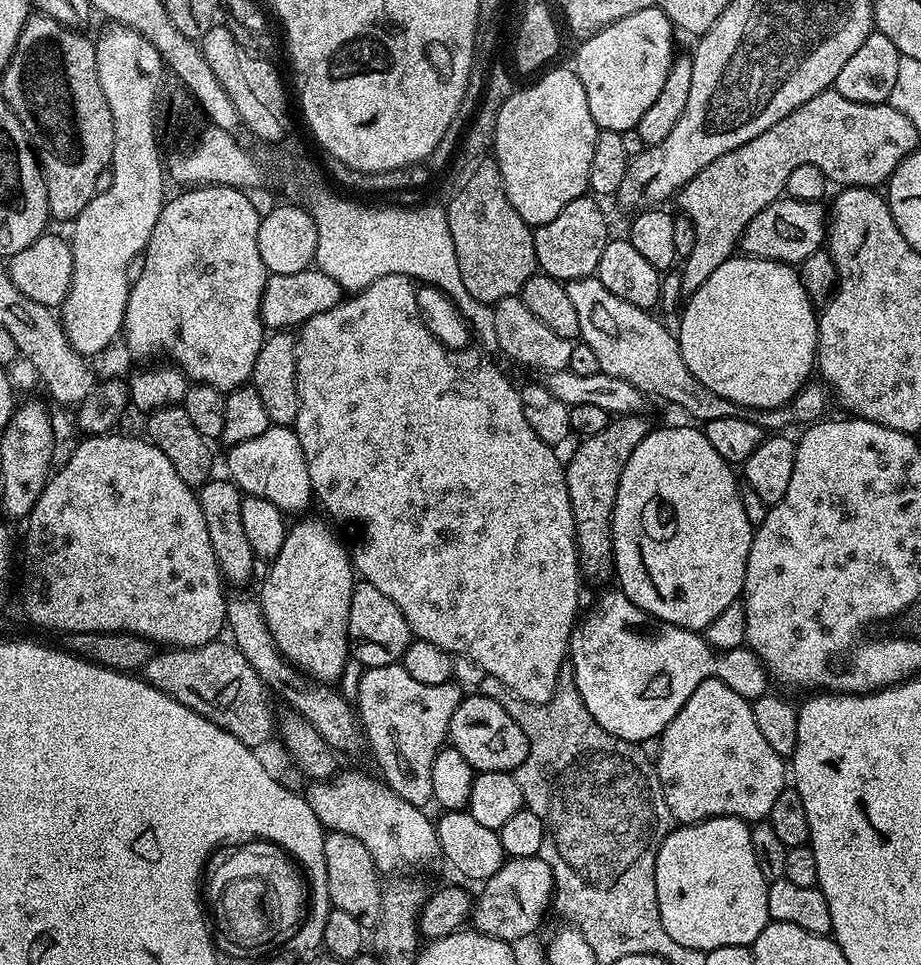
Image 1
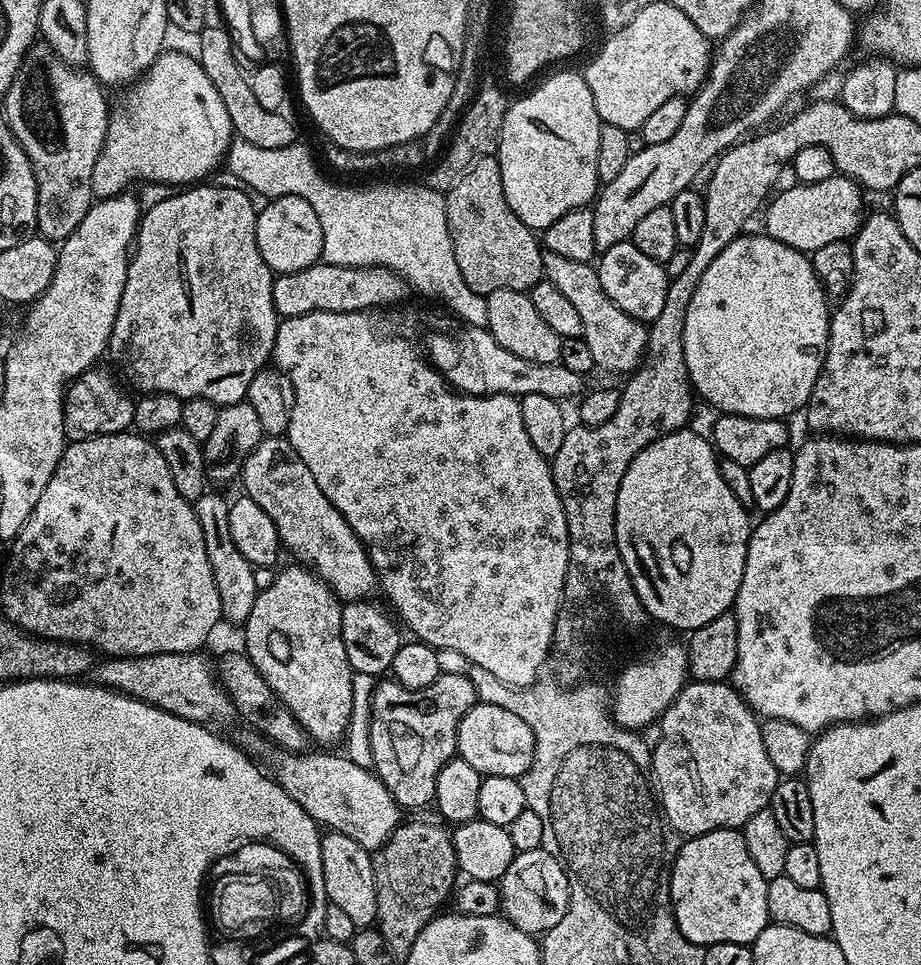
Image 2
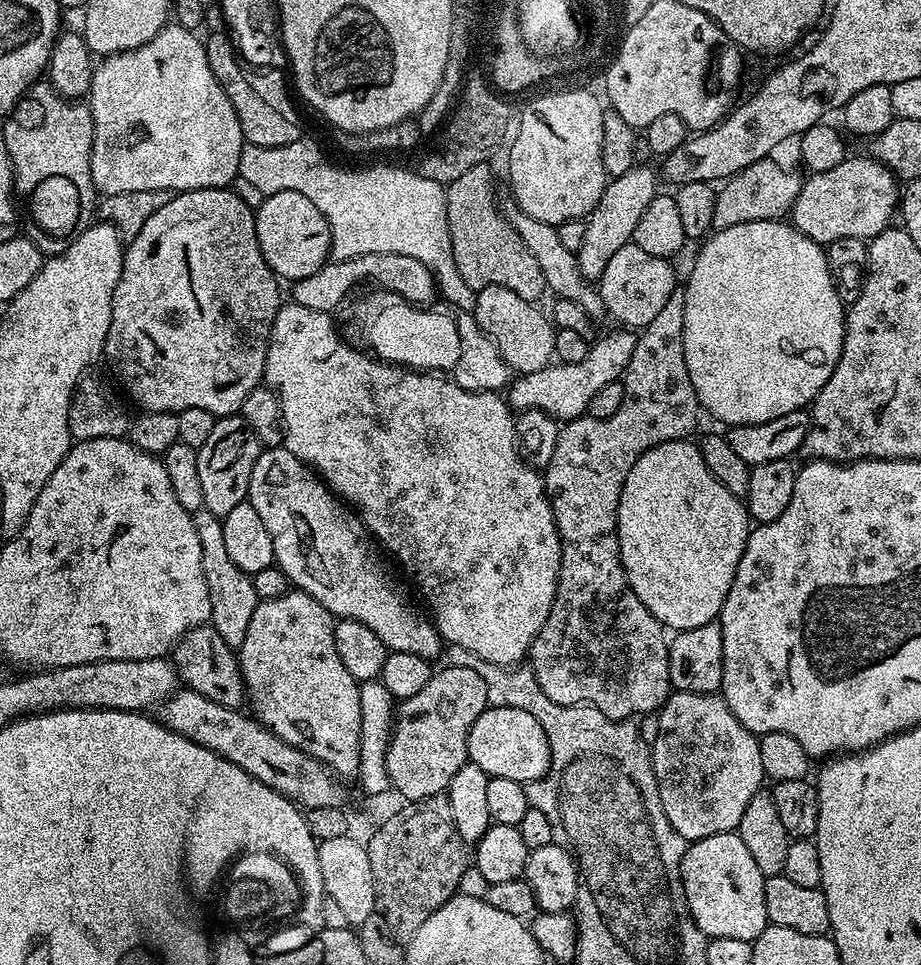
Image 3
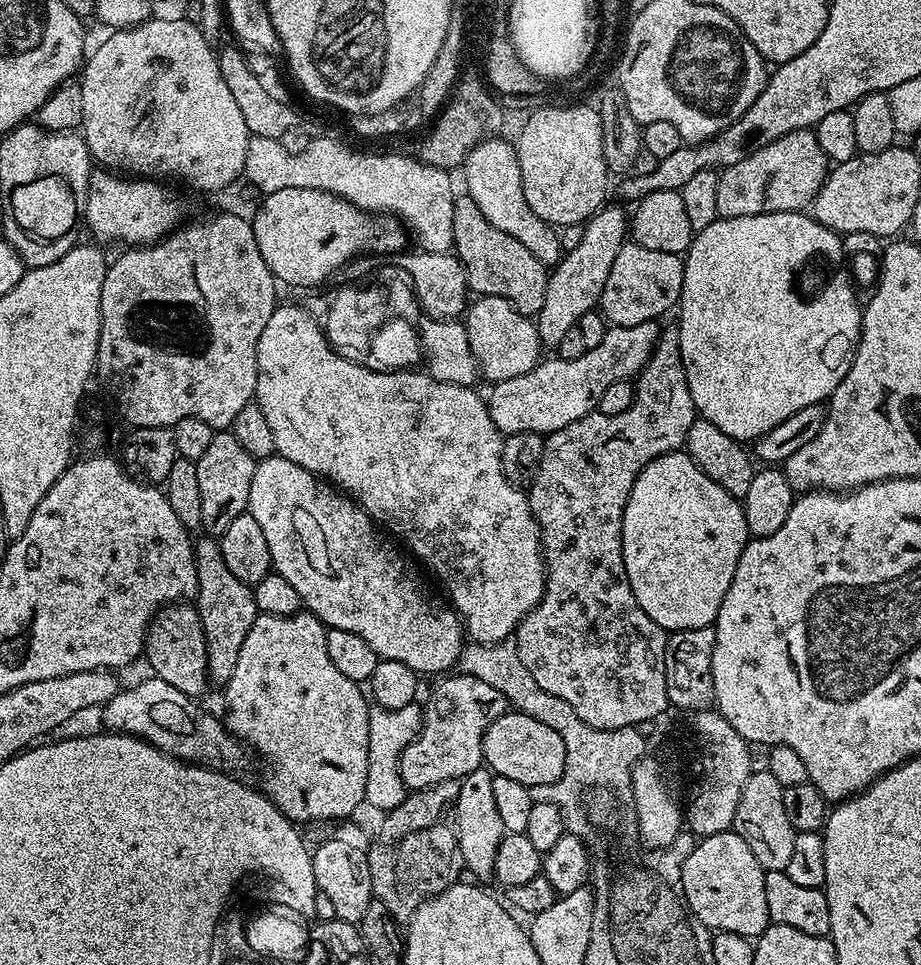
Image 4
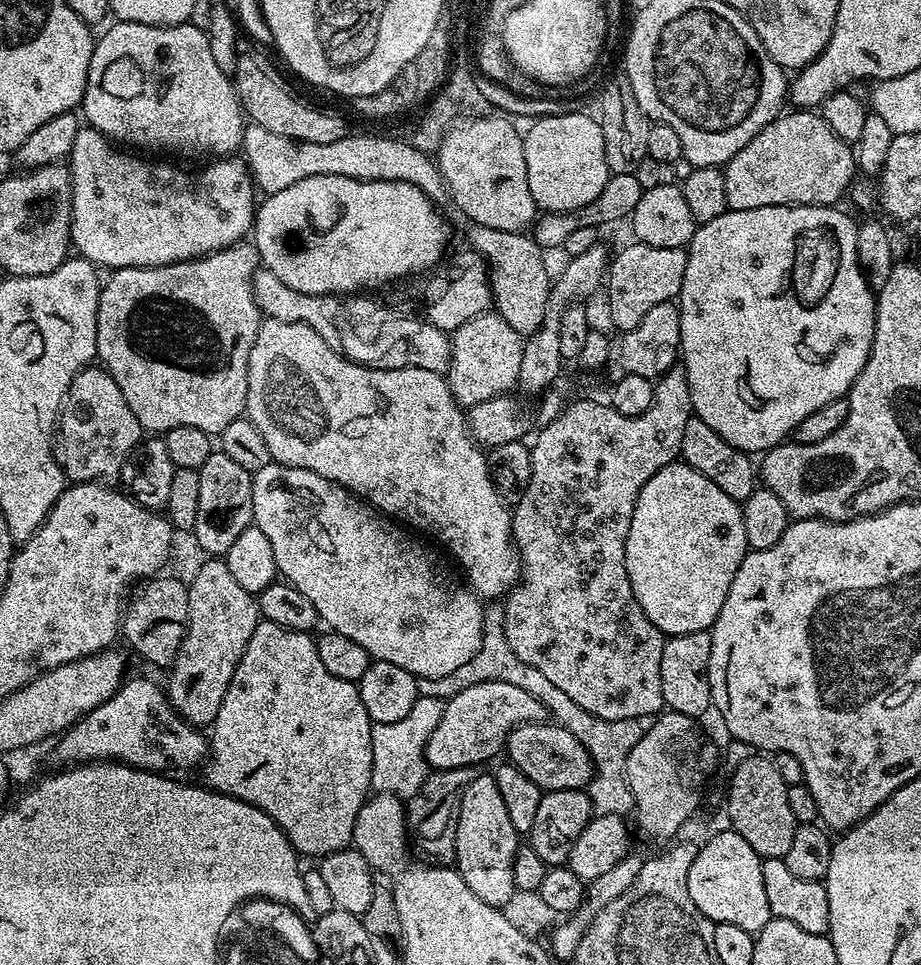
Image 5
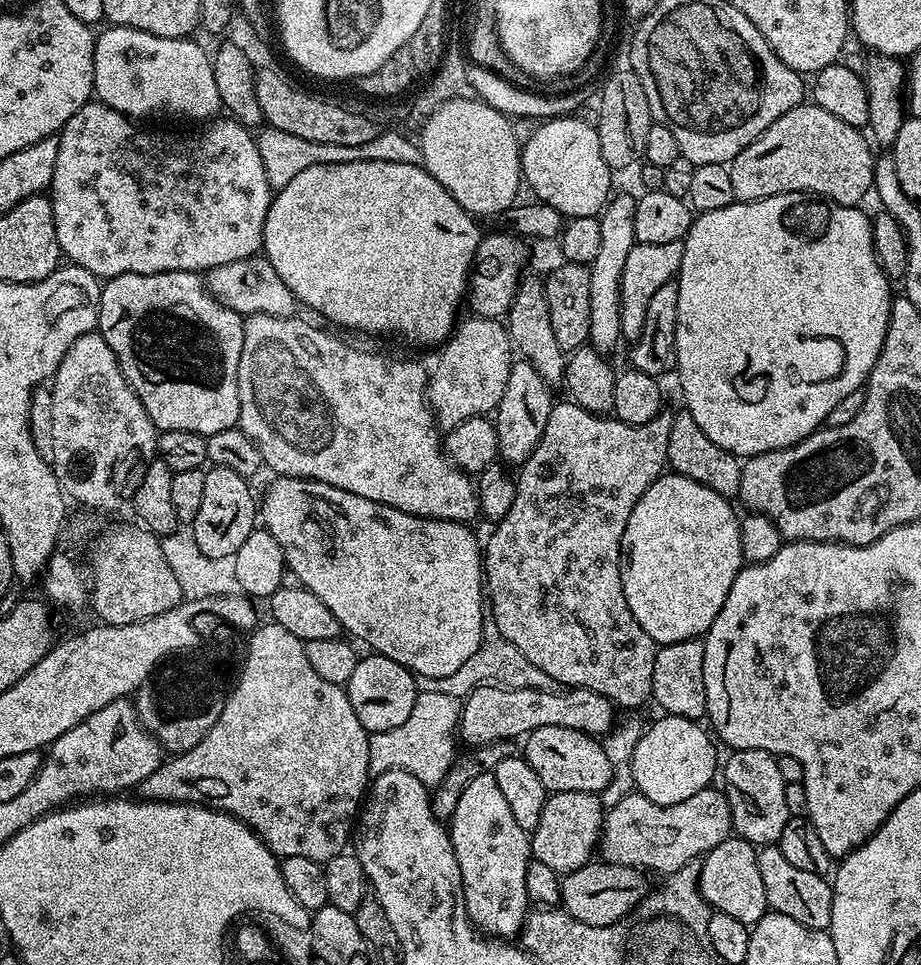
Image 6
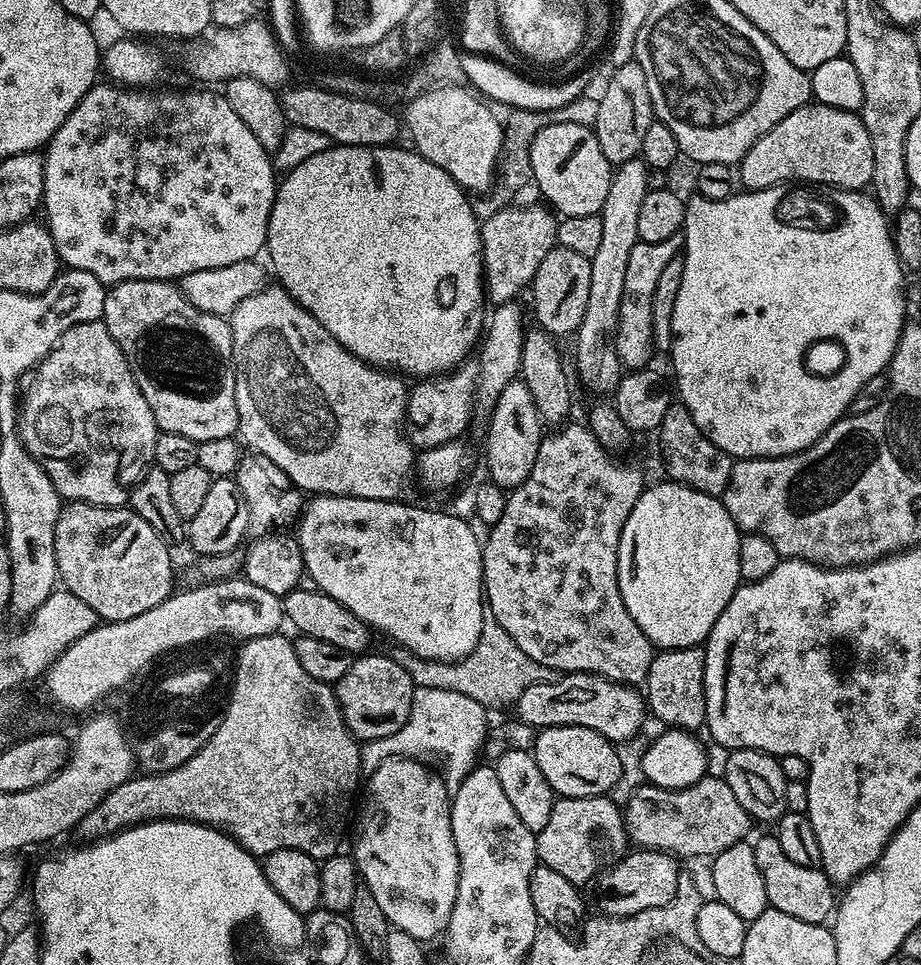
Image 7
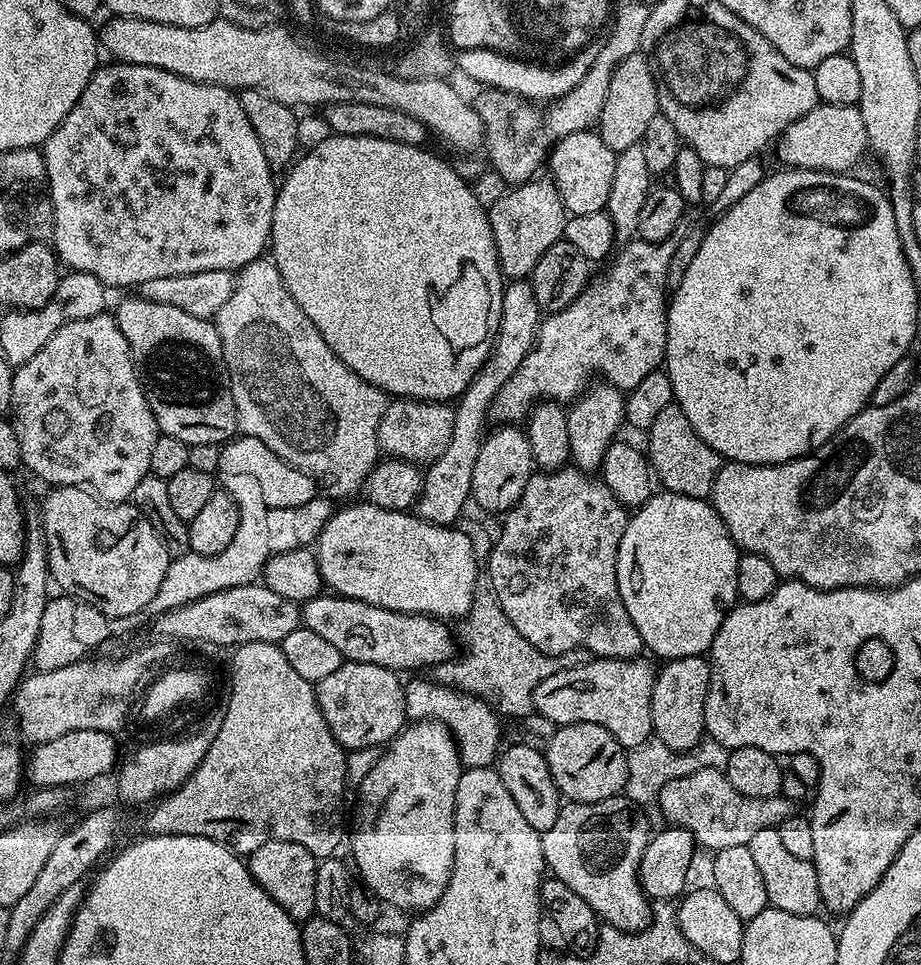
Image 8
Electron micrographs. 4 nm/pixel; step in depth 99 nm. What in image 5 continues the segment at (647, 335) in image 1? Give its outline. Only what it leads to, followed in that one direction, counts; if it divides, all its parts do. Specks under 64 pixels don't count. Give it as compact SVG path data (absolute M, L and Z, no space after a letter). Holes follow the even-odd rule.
M489 114L479 118L472 118L463 126L456 126L445 136L444 141L440 143L439 152L435 153L434 159L440 169L440 176L444 180L447 191L450 193L450 200L456 203L456 208L464 216L469 216L472 224L481 224L482 226L490 226L494 230L506 230L507 232L524 232L531 229L537 215L538 209L534 198L530 194L530 182L526 178L526 154L524 153L524 137L520 132L513 134L512 130L517 125L511 119L505 118L500 114Z

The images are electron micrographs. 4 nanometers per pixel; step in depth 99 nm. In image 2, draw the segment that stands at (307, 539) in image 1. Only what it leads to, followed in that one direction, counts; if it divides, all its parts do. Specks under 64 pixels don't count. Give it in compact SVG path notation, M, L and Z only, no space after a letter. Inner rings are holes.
M303 567L288 568L280 572L268 585L261 587L254 598L254 610L242 626L244 648L252 665L266 678L270 690L298 718L306 730L309 741L320 746L332 746L335 740L345 739L353 705L351 680L353 670L342 646L342 601L325 580Z

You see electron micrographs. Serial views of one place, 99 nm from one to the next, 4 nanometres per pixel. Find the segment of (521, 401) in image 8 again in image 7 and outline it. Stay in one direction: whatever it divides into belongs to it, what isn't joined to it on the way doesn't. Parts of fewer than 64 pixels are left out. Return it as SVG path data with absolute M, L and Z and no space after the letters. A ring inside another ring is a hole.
M677 234L666 238L666 242L646 242L634 246L630 250L630 266L626 266L626 286L622 290L622 306L618 318L618 338L616 349L620 355L620 363L625 369L635 370L645 367L654 355L652 331L654 322L651 318L651 303L654 290L657 289L658 278L666 265L678 255L684 246L683 235Z

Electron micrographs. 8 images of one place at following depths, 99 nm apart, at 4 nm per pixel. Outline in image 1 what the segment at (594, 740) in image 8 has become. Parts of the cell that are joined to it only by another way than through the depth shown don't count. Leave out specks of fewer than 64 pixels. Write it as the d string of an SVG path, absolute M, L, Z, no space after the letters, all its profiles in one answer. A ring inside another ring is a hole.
M479 694L465 695L461 699L458 710L454 710L454 718L450 718L448 740L476 772L515 773L516 768L526 762L528 753L528 739L522 726L510 718L501 704Z

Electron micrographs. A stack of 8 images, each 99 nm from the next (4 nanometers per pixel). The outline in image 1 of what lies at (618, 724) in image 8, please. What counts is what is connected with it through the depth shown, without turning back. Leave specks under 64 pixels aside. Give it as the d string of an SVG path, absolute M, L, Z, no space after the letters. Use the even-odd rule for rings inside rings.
M403 663L363 669L354 708L363 727L367 747L369 749L372 747L372 756L380 767L379 775L383 783L387 784L390 790L394 790L394 794L398 794L398 798L406 798L406 802L421 806L427 805L432 800L430 782L432 763L440 749L445 747L450 718L454 718L454 710L458 710L461 699L462 691L460 692L456 682L422 686L422 682L414 682L414 678L406 674Z

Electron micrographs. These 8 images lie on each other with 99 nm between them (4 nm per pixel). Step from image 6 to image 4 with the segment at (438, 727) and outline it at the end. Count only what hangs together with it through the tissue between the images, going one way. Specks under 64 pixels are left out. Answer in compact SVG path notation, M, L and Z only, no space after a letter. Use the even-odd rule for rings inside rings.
M416 702L390 710L373 705L368 711L369 741L367 742L367 776L365 805L372 806L381 812L389 812L401 805L408 789L402 782L399 773L399 759L406 746L416 739L423 724L423 707Z

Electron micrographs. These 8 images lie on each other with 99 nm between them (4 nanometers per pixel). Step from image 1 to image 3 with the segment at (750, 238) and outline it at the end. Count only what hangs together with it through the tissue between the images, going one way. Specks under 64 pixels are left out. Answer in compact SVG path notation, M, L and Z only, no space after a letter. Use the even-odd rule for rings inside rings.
M852 154L838 162L834 170L811 173L801 183L790 220L806 238L822 246L838 242L838 238L858 238L867 242L890 227L901 200L898 178L885 164L879 164L868 154Z

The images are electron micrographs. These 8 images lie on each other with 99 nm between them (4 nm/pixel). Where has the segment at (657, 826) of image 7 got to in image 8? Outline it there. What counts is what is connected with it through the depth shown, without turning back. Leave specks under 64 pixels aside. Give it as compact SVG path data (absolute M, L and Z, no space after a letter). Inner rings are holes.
M715 766L699 768L666 782L660 791L659 808L669 825L684 828L696 839L701 849L712 848L716 852L726 850L726 846L748 845L758 830L779 828L783 820L794 812L793 801L785 796L750 798L734 790L728 777Z

